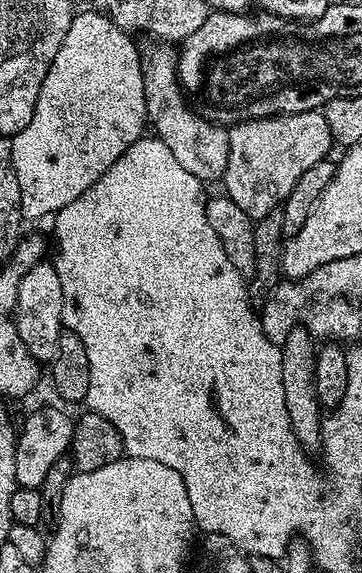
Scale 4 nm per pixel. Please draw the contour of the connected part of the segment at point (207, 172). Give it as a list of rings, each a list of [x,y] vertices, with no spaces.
[[[169,42],[150,44],[153,45],[141,52],[141,69],[145,91],[145,115],[152,131],[153,128],[157,131],[154,132],[156,139],[162,140],[167,150],[175,154],[179,166],[183,166],[187,174],[195,174],[195,178],[199,178],[202,182],[220,181],[227,170],[228,131],[222,125],[206,120],[200,111],[191,107],[181,87],[181,81],[177,79],[177,52],[174,45]]]

